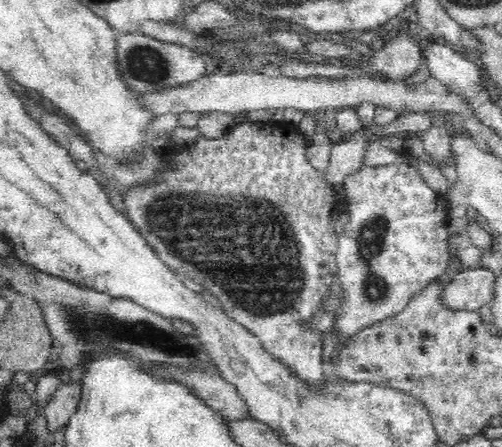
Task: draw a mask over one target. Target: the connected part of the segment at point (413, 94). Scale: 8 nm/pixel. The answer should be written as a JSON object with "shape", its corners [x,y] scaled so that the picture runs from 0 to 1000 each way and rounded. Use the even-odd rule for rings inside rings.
{"shape":[[[474,159],[464,166],[408,168],[404,174],[367,195],[349,195],[323,208],[281,210],[295,246],[313,257],[333,251],[446,251],[476,255],[476,251],[500,251],[500,246],[552,246],[556,242],[588,242],[606,251],[631,253],[643,242],[691,242],[713,237],[723,224],[743,228],[749,237],[767,237],[785,248],[817,246],[817,251],[847,251],[847,246],[888,246],[890,251],[918,251],[918,242],[930,242],[930,230],[918,213],[898,208],[863,172],[851,177],[829,199],[815,199],[807,183],[767,186],[757,177],[739,174],[735,168],[701,168],[689,177],[667,181],[663,174],[608,172],[590,177],[582,172],[536,172],[524,161],[518,166]]]}

